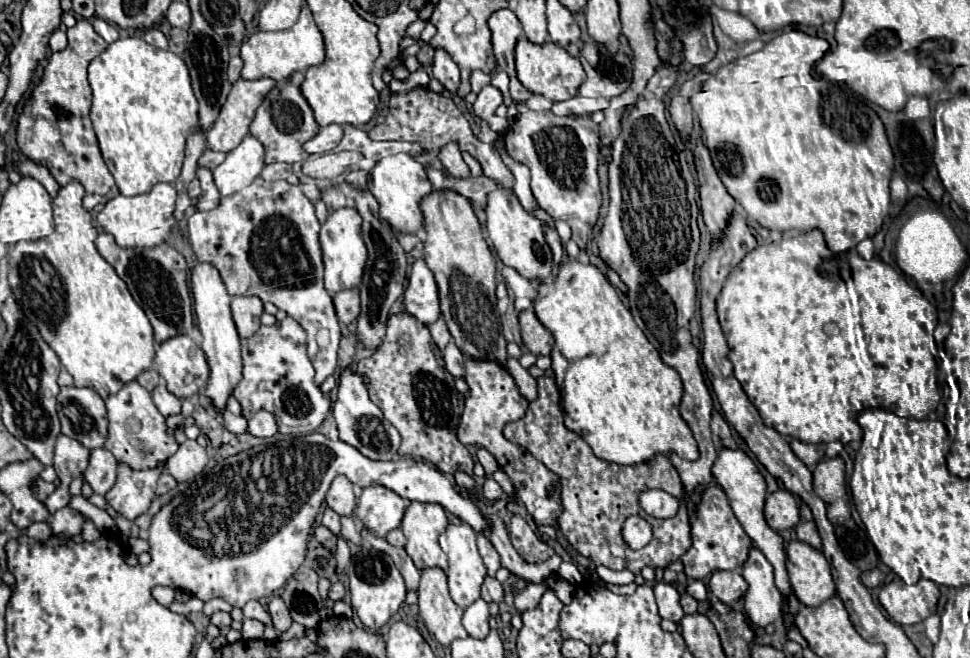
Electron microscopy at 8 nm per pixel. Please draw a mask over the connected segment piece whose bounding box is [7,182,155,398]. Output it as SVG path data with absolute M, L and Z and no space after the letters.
M71 182L71 184L67 184L67 186L63 186L61 190L59 190L59 196L53 200L53 214L55 214L55 232L51 234L51 236L47 236L47 238L41 238L41 240L35 240L35 242L17 242L15 246L13 246L13 250L9 252L9 286L11 286L11 292L13 292L13 298L19 302L19 306L21 306L21 310L23 310L23 314L27 314L27 318L31 318L31 322L35 322L35 326L37 326L37 330L39 330L39 334L43 336L43 340L57 352L57 356L59 356L59 360L61 360L61 364L67 368L67 372L73 376L73 380L75 380L75 386L89 386L89 388L93 388L101 398L107 398L107 396L111 396L111 394L115 394L115 392L119 392L127 382L133 382L143 370L149 370L151 368L151 364L153 364L153 328L151 328L151 324L149 324L149 318L145 316L145 312L143 312L143 308L133 300L133 296L131 296L131 292L127 290L127 284L115 274L115 270L113 270L113 266L111 264L107 264L103 258L101 258L101 254L97 252L97 248L95 248L95 238L97 238L97 230L93 228L93 220L91 220L91 214L83 208L83 204L81 204L81 200L83 200L83 186L79 184L79 182Z

